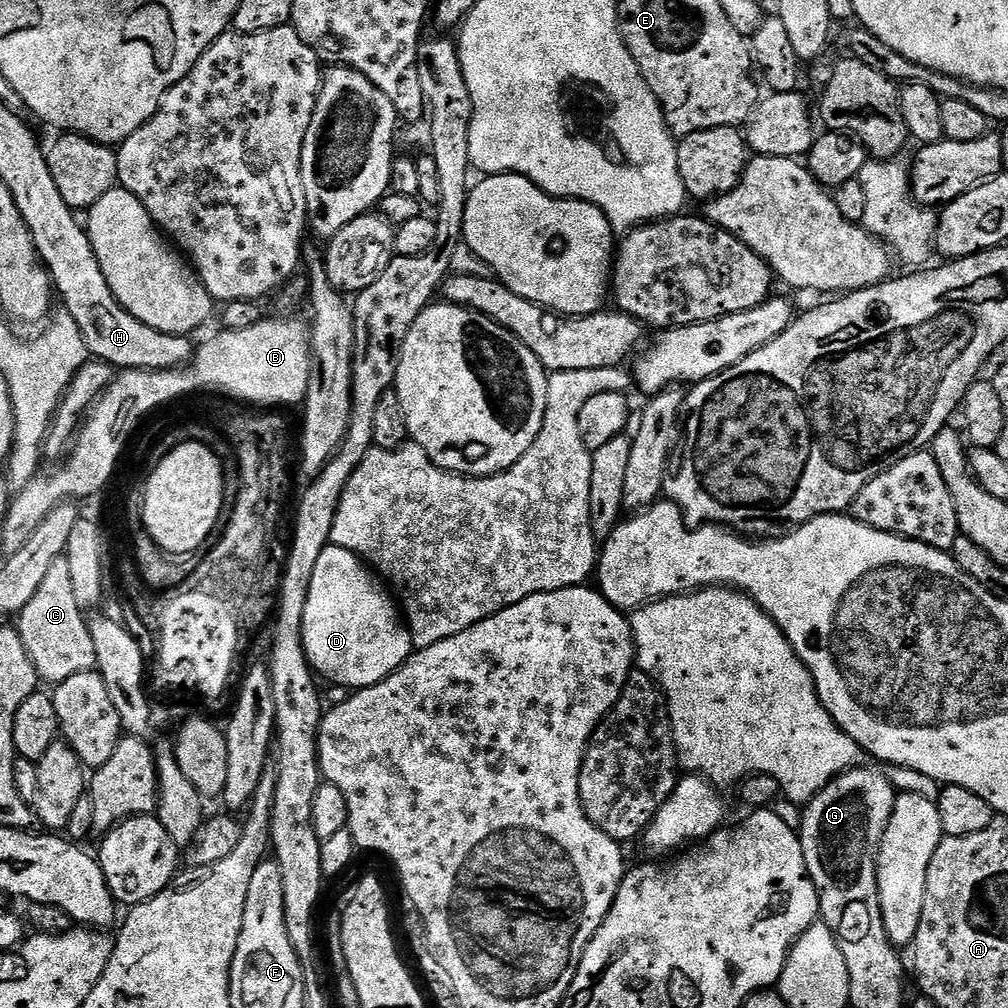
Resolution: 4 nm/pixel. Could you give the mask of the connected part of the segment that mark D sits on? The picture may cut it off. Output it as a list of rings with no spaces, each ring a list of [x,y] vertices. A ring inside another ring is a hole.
[[[329,546],[322,550],[322,554],[318,554],[314,574],[308,583],[304,611],[304,649],[308,655],[308,663],[321,677],[324,675],[328,682],[343,684],[353,690],[381,684],[398,671],[414,651],[412,636],[398,611],[397,601],[391,595],[388,597],[382,589],[376,588],[371,575],[373,573],[359,556],[345,548]]]

